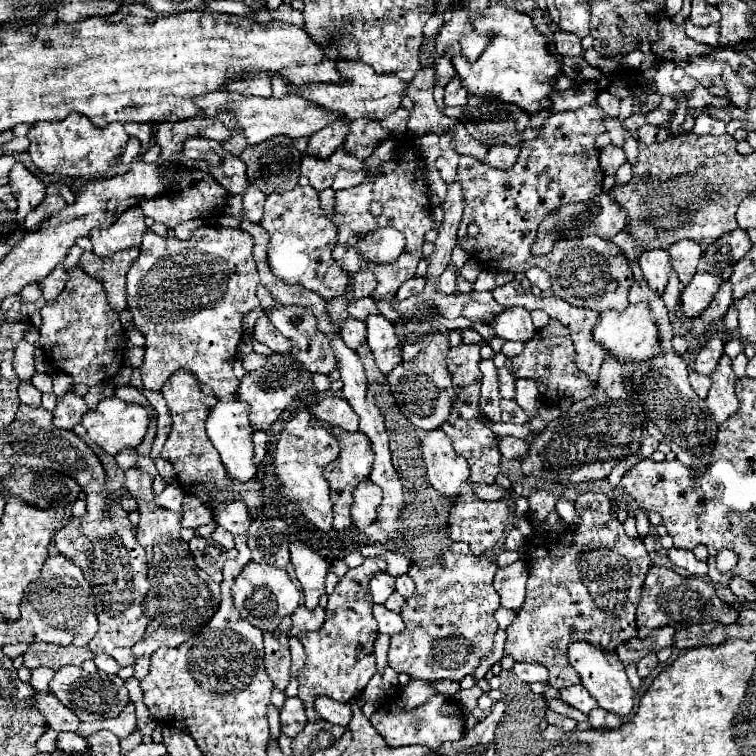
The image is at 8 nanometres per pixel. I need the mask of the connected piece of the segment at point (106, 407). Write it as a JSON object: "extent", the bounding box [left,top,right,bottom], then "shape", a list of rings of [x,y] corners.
{"extent":[81,396,149,456],"shape":[[[111,396],[111,398],[101,400],[97,410],[89,410],[83,416],[81,424],[85,426],[89,438],[95,446],[99,446],[103,452],[115,456],[119,450],[137,448],[143,442],[143,438],[147,434],[147,426],[149,426],[149,414],[139,404],[125,404],[117,396]]]}

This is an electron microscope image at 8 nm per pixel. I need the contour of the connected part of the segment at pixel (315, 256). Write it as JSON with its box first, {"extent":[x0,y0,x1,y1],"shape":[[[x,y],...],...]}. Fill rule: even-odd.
{"extent":[261,186,349,300],"shape":[[[297,186],[285,194],[271,194],[265,200],[261,226],[269,234],[267,264],[277,278],[281,278],[285,284],[301,284],[307,290],[317,292],[323,300],[333,300],[345,292],[349,276],[333,258],[333,248],[337,246],[337,228],[325,216],[315,188]]]}

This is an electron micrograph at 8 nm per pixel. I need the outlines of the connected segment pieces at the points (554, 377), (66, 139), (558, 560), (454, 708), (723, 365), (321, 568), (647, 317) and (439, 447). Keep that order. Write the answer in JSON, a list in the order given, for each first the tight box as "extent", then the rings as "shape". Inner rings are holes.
[{"extent":[511,320,593,404],"shape":[[[549,320],[545,328],[537,330],[537,336],[525,344],[523,354],[511,358],[511,368],[515,368],[517,378],[533,378],[539,384],[539,392],[545,404],[559,404],[563,398],[573,396],[573,400],[583,400],[593,394],[593,384],[573,362],[575,348],[569,330],[559,320]]]},{"extent":[27,114,129,178],"shape":[[[69,114],[61,122],[35,124],[27,136],[31,140],[29,154],[42,173],[75,176],[75,178],[103,174],[109,168],[113,168],[123,154],[125,142],[129,140],[121,122],[113,122],[107,124],[105,128],[97,128],[89,122],[89,118],[81,114]]]},{"extent":[505,490,651,690],"shape":[[[537,490],[529,496],[529,514],[527,520],[533,528],[533,536],[525,544],[525,564],[529,562],[529,580],[527,580],[527,598],[523,608],[517,612],[517,618],[511,626],[507,626],[507,642],[505,652],[511,654],[517,662],[539,662],[549,670],[549,684],[557,690],[579,684],[579,674],[573,666],[563,660],[567,656],[567,648],[573,642],[591,642],[593,646],[615,652],[619,644],[637,638],[635,610],[639,604],[641,588],[647,570],[651,568],[649,554],[641,542],[641,538],[629,538],[619,520],[611,518],[611,502],[607,494],[587,492],[581,494],[575,502],[575,508],[581,516],[579,524],[565,524],[551,528],[545,524],[547,514],[553,510],[551,494]]]},{"extent":[371,690,465,750],"shape":[[[397,690],[395,694],[385,696],[381,706],[371,714],[371,726],[385,738],[387,746],[391,748],[419,744],[433,750],[447,740],[459,740],[465,730],[465,718],[461,714],[459,704],[453,698],[447,698],[443,694],[435,694],[425,704],[407,712],[403,710],[403,704],[401,704],[401,690]]]},{"extent":[705,354,739,424],"shape":[[[723,354],[717,368],[711,372],[711,388],[705,398],[717,424],[725,422],[739,408],[739,400],[735,396],[735,380],[737,378],[731,370],[731,358]]]},{"extent":[289,542,329,608],"shape":[[[291,542],[289,550],[295,576],[303,586],[303,602],[307,608],[315,608],[319,604],[319,596],[325,592],[325,576],[329,564],[305,542]]]},{"extent":[593,302,659,362],"shape":[[[645,302],[629,304],[629,308],[625,312],[617,312],[617,310],[601,312],[601,316],[593,328],[593,340],[605,350],[605,354],[615,356],[619,362],[647,360],[659,352],[655,316]]]},{"extent":[421,430,469,496],"shape":[[[431,430],[421,436],[421,456],[431,486],[445,496],[457,496],[461,482],[469,476],[469,464],[453,448],[443,430]]]}]

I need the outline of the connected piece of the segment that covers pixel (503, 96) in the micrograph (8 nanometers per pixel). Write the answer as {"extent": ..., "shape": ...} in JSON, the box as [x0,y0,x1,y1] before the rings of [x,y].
{"extent":[453,4,563,114],"shape":[[[497,4],[491,6],[483,16],[475,16],[473,24],[475,32],[491,32],[493,40],[477,62],[469,62],[465,56],[453,58],[453,66],[467,92],[513,102],[529,114],[551,108],[549,98],[557,90],[557,78],[563,74],[563,58],[549,50],[549,40],[537,32],[533,20],[527,14]]]}

